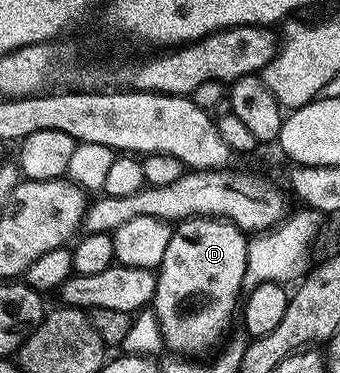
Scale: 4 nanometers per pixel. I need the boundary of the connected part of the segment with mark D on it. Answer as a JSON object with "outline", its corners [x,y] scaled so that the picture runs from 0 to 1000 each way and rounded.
{"outline":[[[541,584],[509,609],[494,665],[482,665],[482,697],[459,724],[459,783],[447,812],[447,839],[491,941],[524,954],[606,954],[594,949],[638,941],[656,925],[653,903],[674,890],[676,861],[685,853],[691,861],[718,777],[726,646],[726,630],[674,584]]]}

